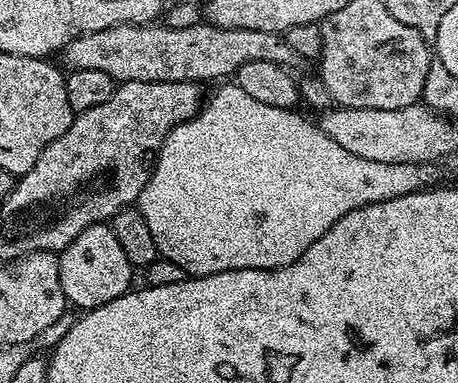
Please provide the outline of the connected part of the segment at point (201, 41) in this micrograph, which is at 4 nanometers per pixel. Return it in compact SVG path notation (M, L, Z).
M206 21L199 22L191 28L169 28L164 25L140 25L137 23L122 23L109 29L101 29L97 33L87 33L77 37L64 47L61 58L71 69L98 69L100 73L109 73L119 83L129 81L193 81L200 85L206 84L206 79L223 81L234 76L241 65L248 61L273 61L288 68L295 69L301 63L299 55L289 49L286 38L277 31L262 31L261 29L225 29L214 27Z

